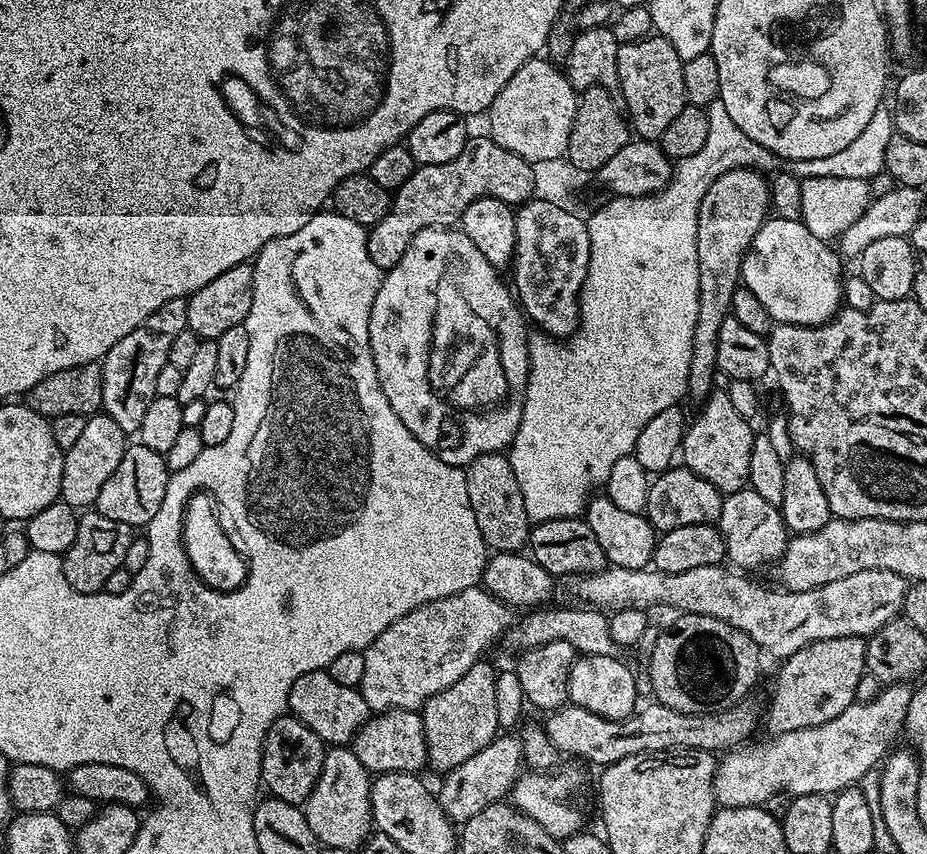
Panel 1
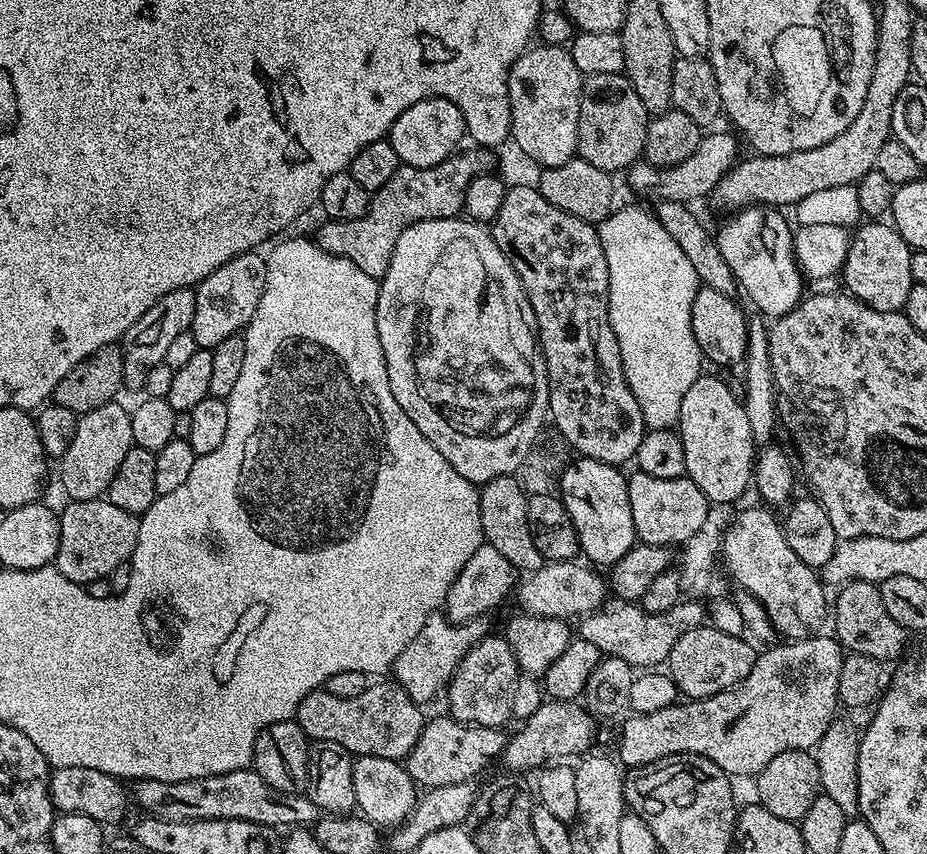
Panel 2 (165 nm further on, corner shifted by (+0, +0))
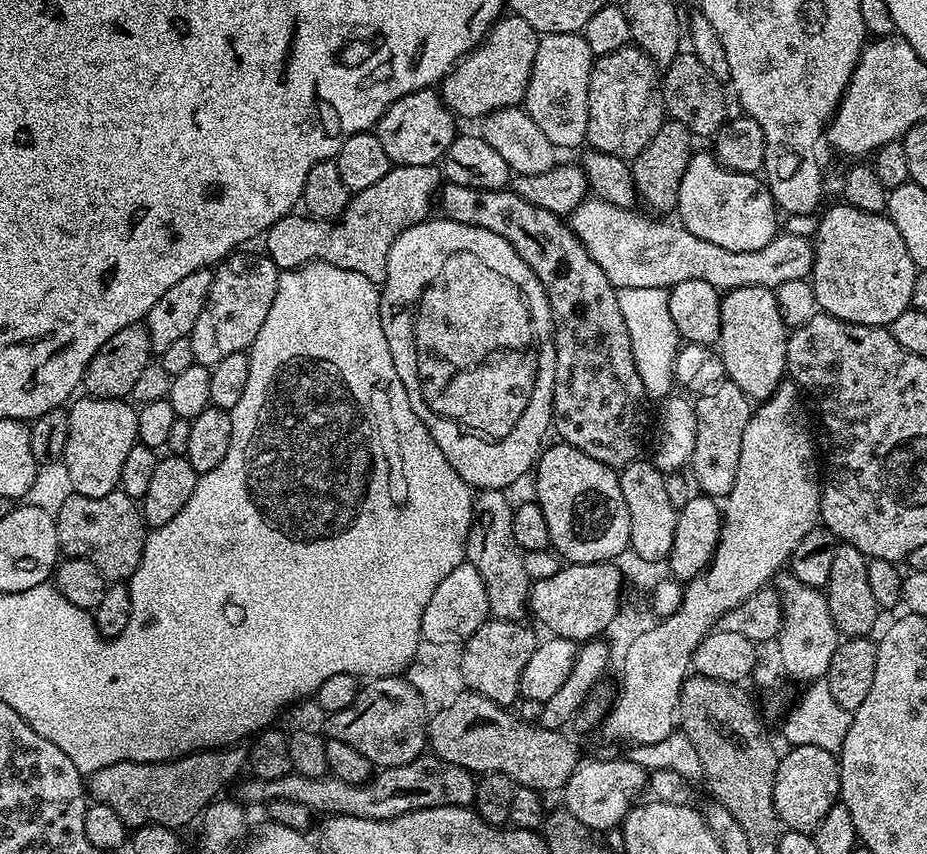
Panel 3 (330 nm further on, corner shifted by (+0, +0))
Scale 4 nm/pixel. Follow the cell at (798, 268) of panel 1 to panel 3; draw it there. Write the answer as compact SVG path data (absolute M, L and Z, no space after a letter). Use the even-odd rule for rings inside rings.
M693 151L690 162L686 166L686 174L682 174L682 186L678 186L678 202L674 209L679 223L690 234L698 238L706 238L706 242L714 242L714 246L726 246L726 250L762 250L778 234L776 228L776 212L778 205L768 189L767 183L759 175L750 172L735 172L721 166L711 151Z

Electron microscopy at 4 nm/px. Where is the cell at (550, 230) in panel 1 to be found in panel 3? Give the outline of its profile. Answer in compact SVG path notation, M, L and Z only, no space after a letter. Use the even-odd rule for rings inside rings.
M445 183L438 196L444 203L443 215L466 226L478 226L506 238L510 246L534 270L538 282L546 290L552 311L552 337L556 347L556 377L552 395L552 428L565 444L590 454L607 468L622 469L641 459L650 432L650 410L644 405L646 393L642 378L638 378L638 366L634 366L634 354L630 346L630 330L626 330L626 318L618 310L617 288L602 274L602 266L586 254L579 238L561 217L544 210L511 190L474 190L470 186Z

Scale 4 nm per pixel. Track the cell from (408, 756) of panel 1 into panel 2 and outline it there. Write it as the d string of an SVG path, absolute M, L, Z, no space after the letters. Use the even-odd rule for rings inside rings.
M451 715L436 716L427 721L418 734L418 742L406 757L406 767L410 778L421 789L434 786L454 786L475 781L475 776L483 768L488 768L492 760L499 761L508 744L508 736L504 728L487 728L477 724L462 724L453 720Z

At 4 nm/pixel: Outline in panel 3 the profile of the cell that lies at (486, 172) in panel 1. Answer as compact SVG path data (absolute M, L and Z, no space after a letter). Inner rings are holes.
M397 164L386 174L386 178L355 193L337 220L313 220L307 214L289 214L274 222L274 226L268 228L262 240L266 255L281 270L300 268L313 262L333 264L354 270L370 278L370 282L378 286L383 285L390 246L396 241L398 234L429 219L431 212L428 211L432 208L432 200L434 204L437 199L441 184L442 172L435 164Z

